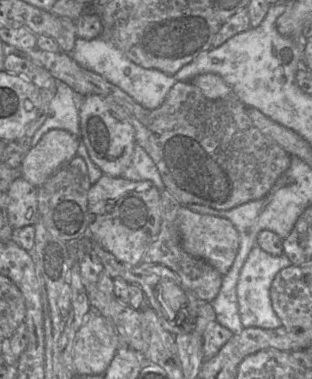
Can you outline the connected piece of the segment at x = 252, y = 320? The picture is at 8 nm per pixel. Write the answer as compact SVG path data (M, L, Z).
M258 246L250 251L242 266L236 286L239 315L244 328L274 329L282 326L280 318L272 307L270 287L276 274L291 265L291 261L284 254L271 255Z

